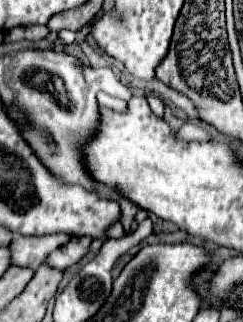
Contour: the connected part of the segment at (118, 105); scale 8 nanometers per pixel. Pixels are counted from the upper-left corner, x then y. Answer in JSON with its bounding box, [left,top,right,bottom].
[97,94,127,112]

